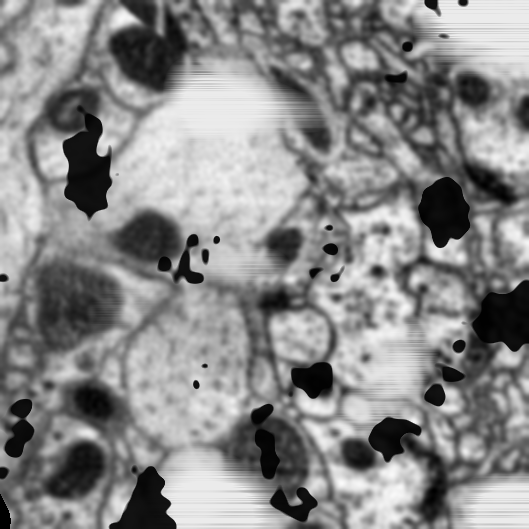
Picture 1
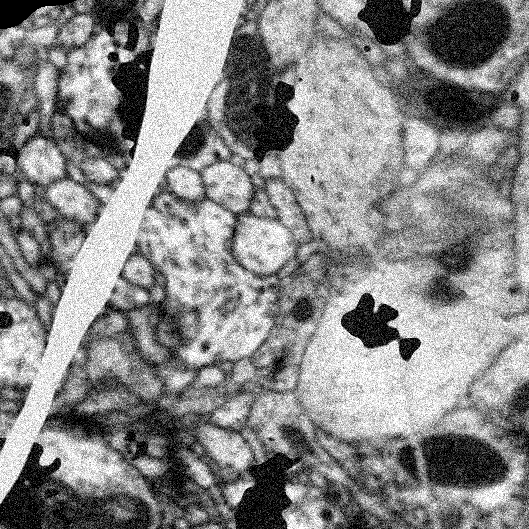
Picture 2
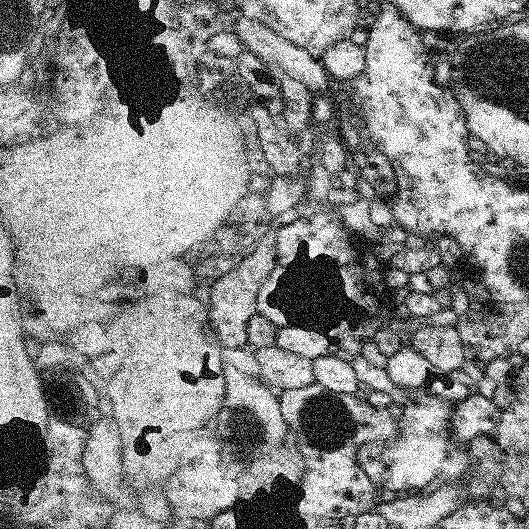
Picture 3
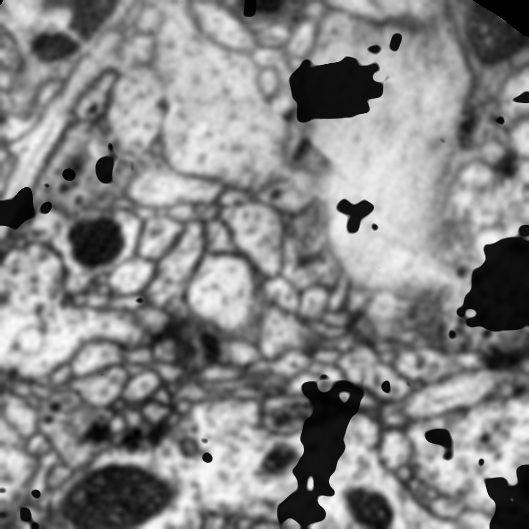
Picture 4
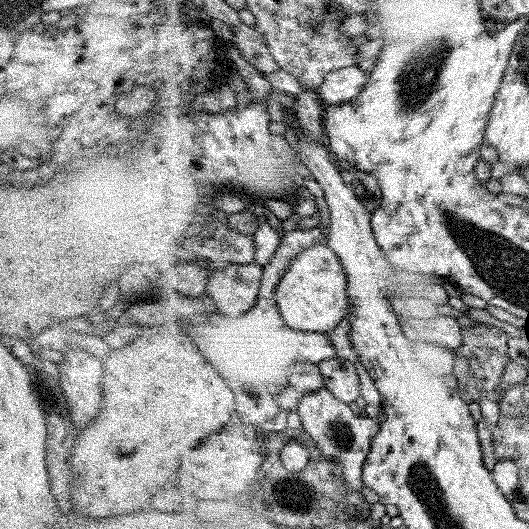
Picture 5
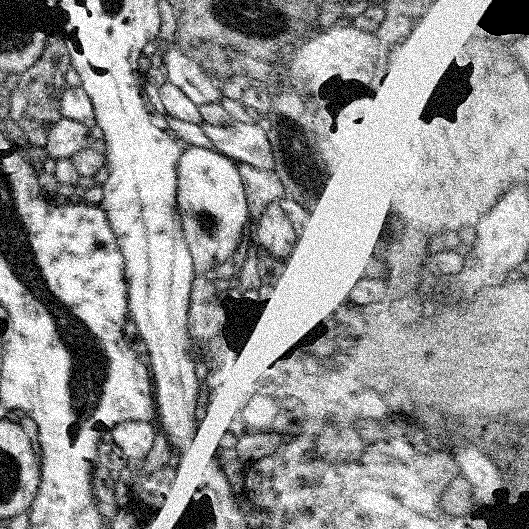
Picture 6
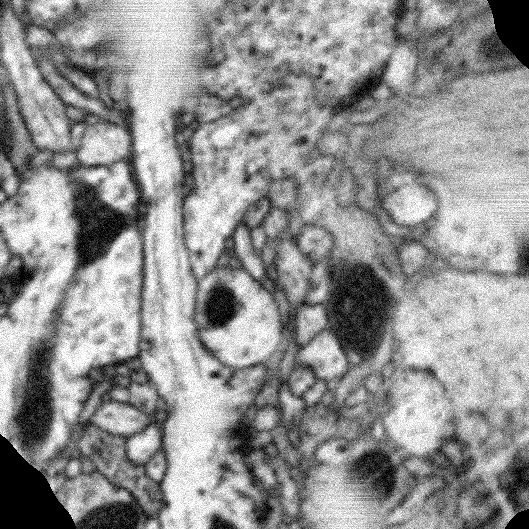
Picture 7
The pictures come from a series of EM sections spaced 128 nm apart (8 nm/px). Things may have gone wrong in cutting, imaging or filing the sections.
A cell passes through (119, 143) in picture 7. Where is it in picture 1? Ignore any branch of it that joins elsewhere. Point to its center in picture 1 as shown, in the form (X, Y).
(358, 55)

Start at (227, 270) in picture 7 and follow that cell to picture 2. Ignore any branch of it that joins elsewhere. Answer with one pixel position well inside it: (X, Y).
(260, 247)

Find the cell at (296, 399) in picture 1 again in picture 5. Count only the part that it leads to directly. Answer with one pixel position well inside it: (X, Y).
(303, 379)

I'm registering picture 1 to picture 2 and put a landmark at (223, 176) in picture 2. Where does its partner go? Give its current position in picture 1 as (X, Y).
(318, 403)

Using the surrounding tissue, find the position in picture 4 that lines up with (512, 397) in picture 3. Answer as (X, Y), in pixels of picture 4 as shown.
(15, 412)

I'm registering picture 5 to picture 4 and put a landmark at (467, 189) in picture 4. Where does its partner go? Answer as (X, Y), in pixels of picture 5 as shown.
(83, 127)

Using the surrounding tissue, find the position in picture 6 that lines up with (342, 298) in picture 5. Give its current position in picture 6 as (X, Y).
(179, 179)

